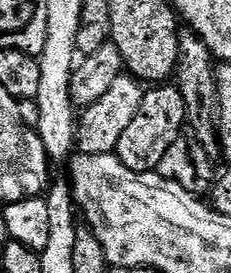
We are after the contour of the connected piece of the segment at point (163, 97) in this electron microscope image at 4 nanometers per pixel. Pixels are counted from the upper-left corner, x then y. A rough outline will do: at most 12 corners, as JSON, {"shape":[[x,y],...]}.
{"shape":[[154,86],[116,155],[134,172],[161,169],[187,127],[178,86]]}

